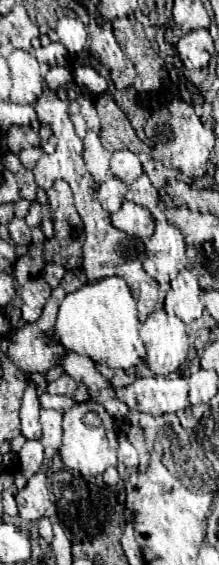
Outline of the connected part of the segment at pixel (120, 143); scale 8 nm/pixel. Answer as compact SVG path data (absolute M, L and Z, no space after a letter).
M100 95L96 99L96 109L100 115L100 139L106 149L130 149L136 155L142 152L150 153L151 148L144 144L136 135L124 111L114 103L110 95Z

